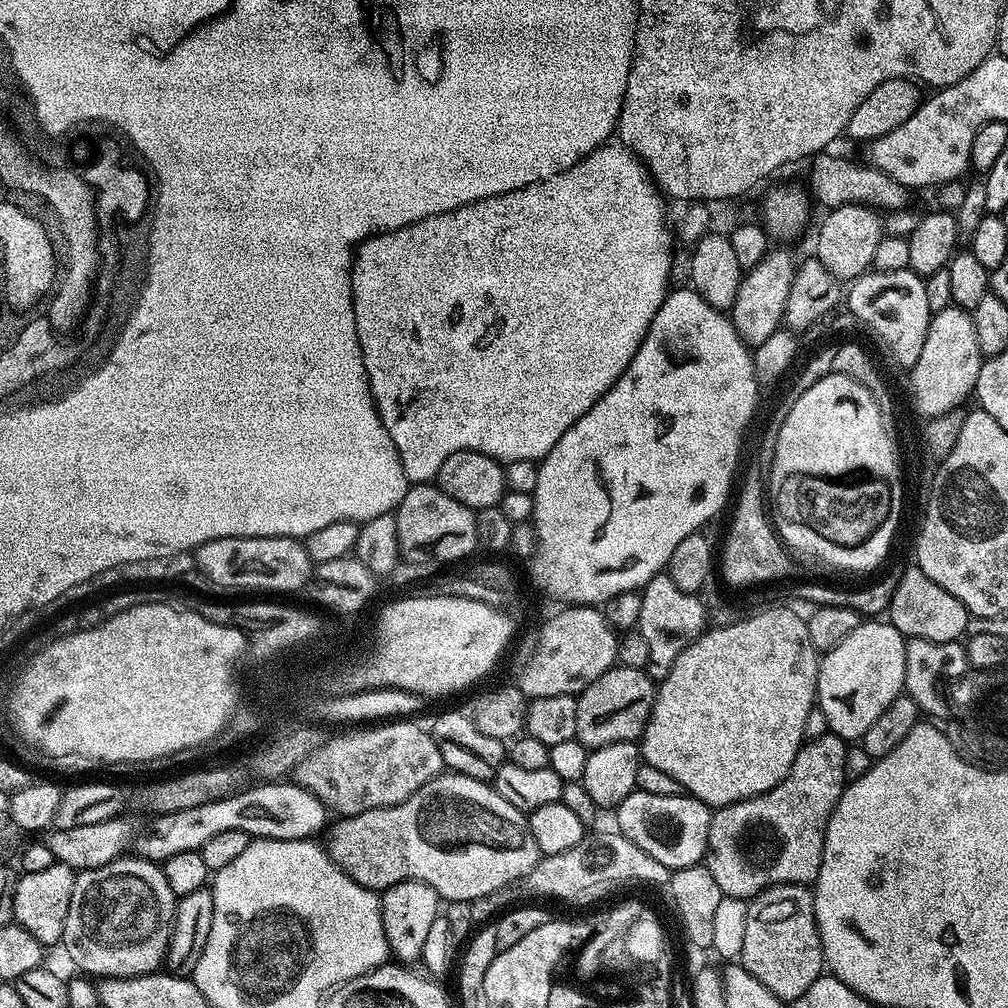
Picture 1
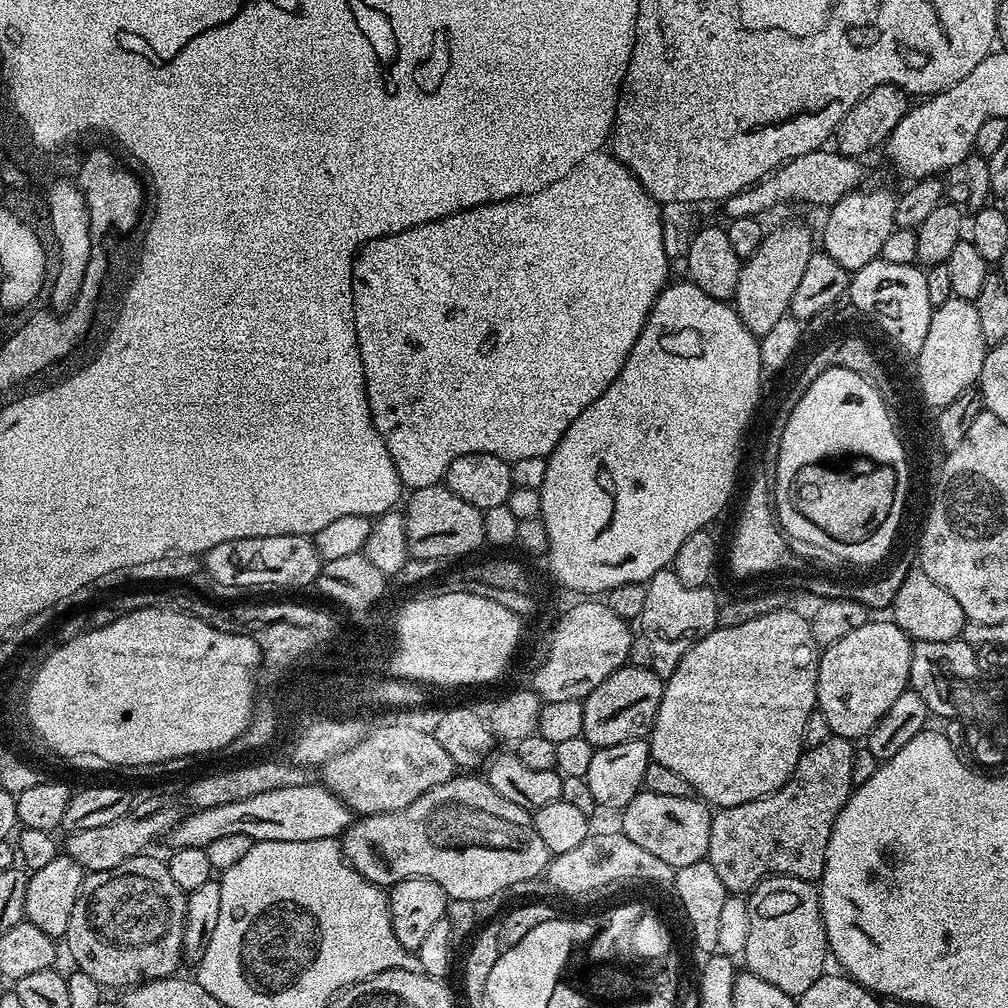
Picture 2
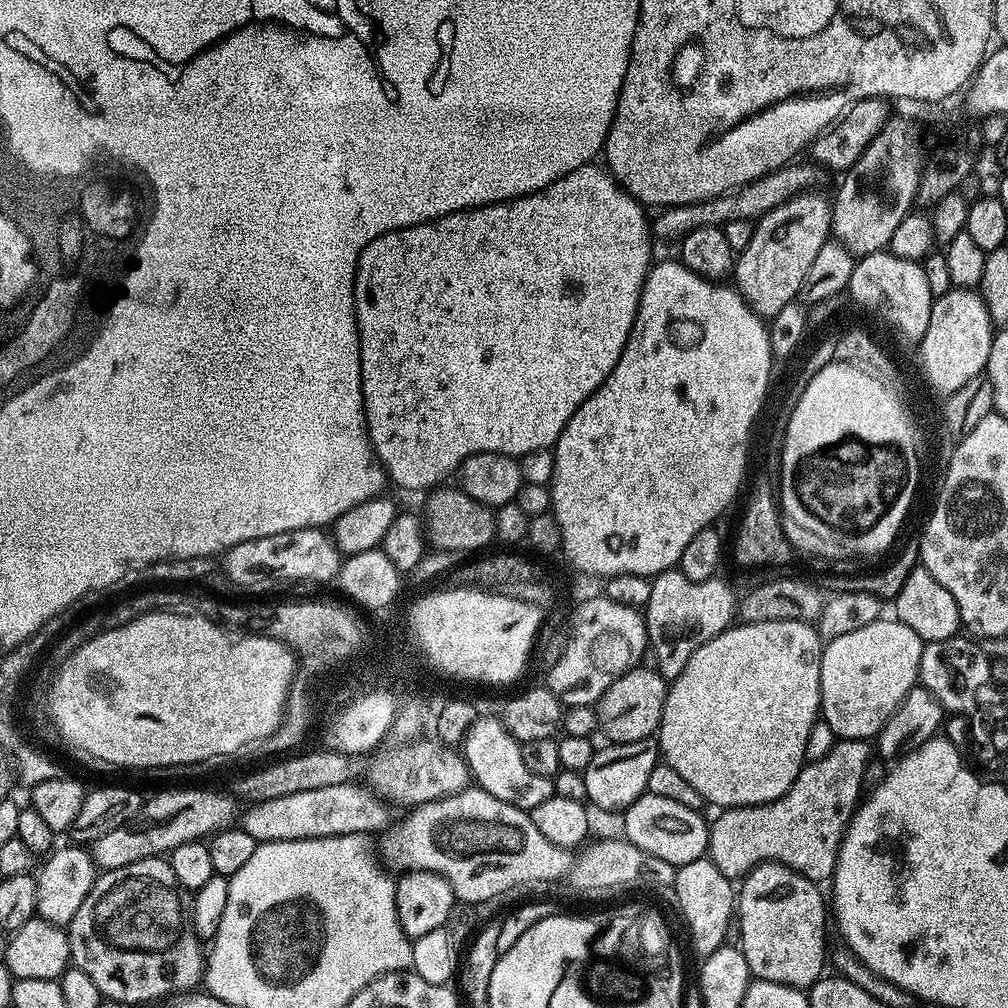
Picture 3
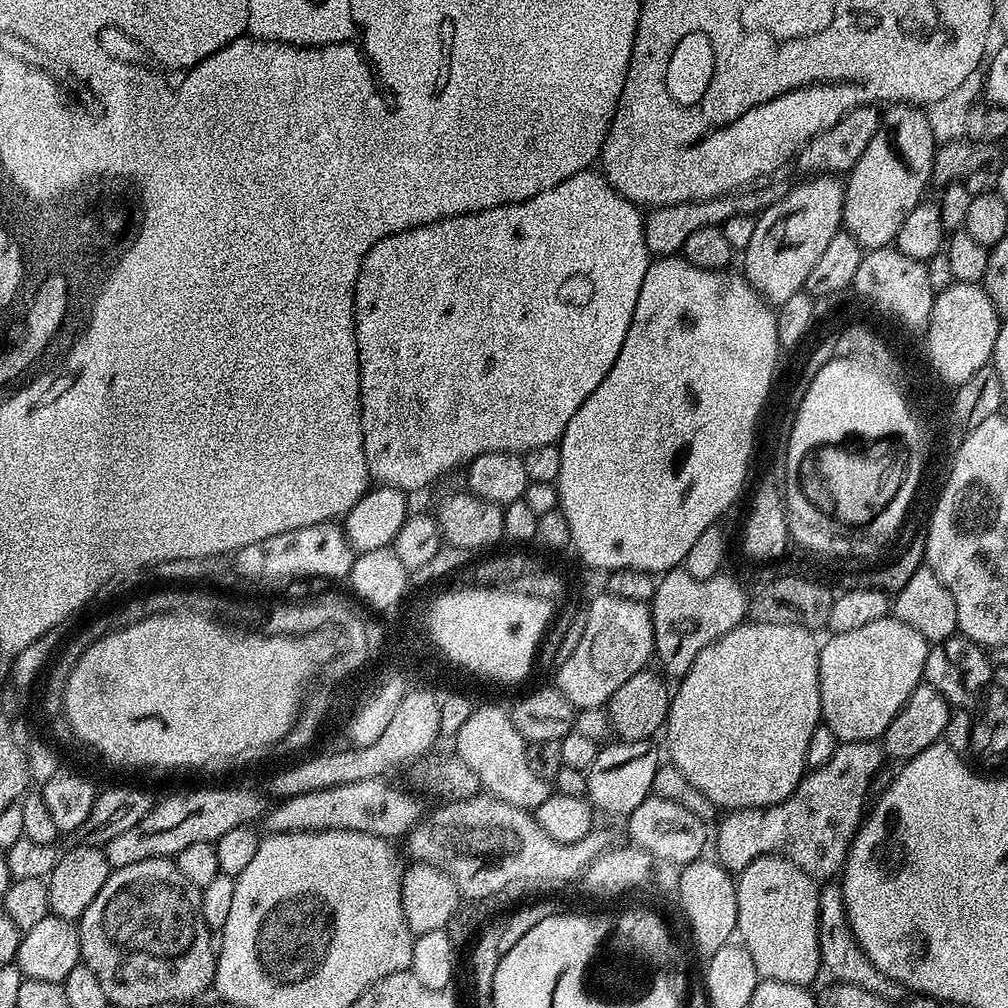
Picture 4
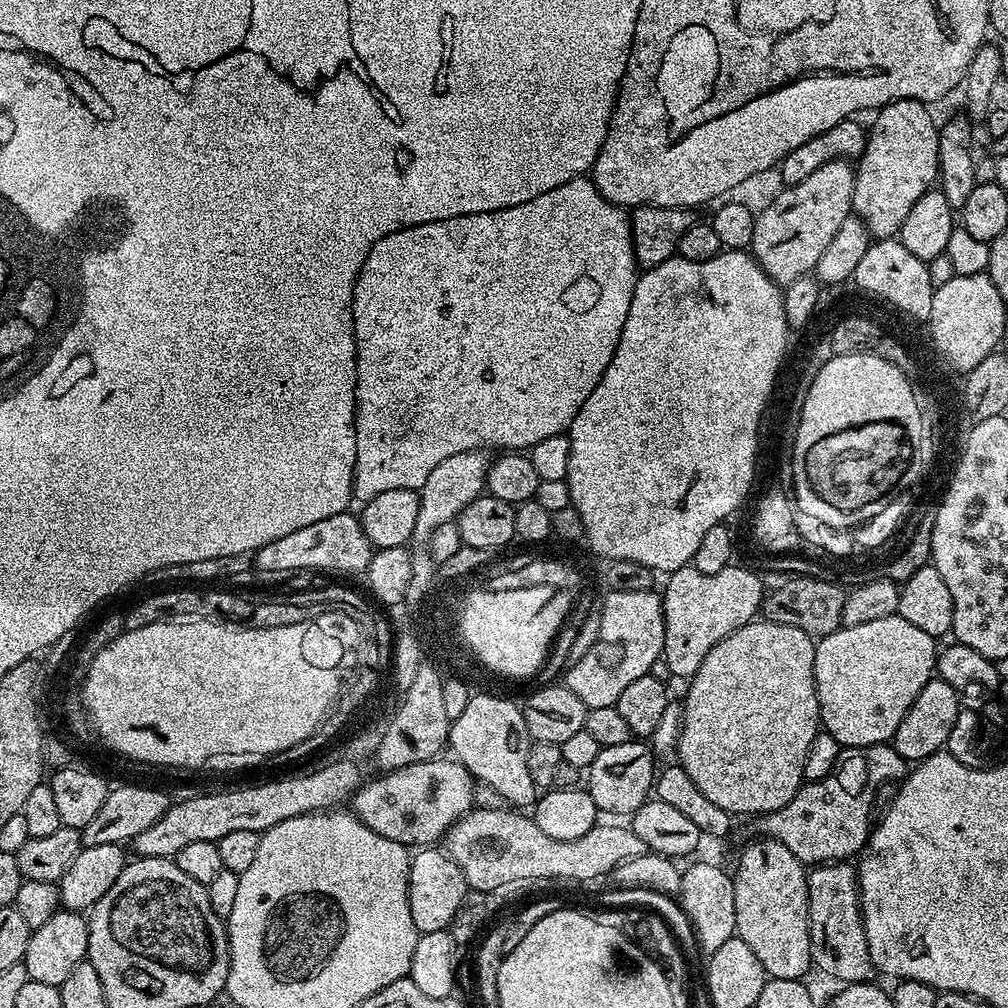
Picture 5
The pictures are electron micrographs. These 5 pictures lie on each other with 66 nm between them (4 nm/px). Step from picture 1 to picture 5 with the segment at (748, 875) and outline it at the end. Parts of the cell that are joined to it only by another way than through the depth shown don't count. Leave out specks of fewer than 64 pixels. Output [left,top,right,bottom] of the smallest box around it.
[755,743,909,866]

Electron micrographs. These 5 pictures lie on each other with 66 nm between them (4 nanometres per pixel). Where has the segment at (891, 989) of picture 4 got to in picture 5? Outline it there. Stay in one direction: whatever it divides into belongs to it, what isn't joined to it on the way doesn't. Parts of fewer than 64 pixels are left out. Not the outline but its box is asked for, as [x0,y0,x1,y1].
[808,863,878,985]

